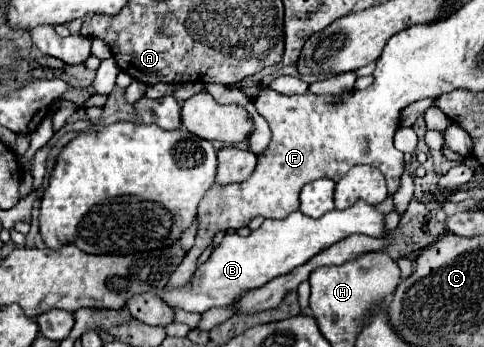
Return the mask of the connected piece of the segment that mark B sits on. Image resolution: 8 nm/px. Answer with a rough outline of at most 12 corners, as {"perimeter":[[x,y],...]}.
{"perimeter":[[369,202],[225,234],[169,306],[203,314],[351,234],[385,236]]}

